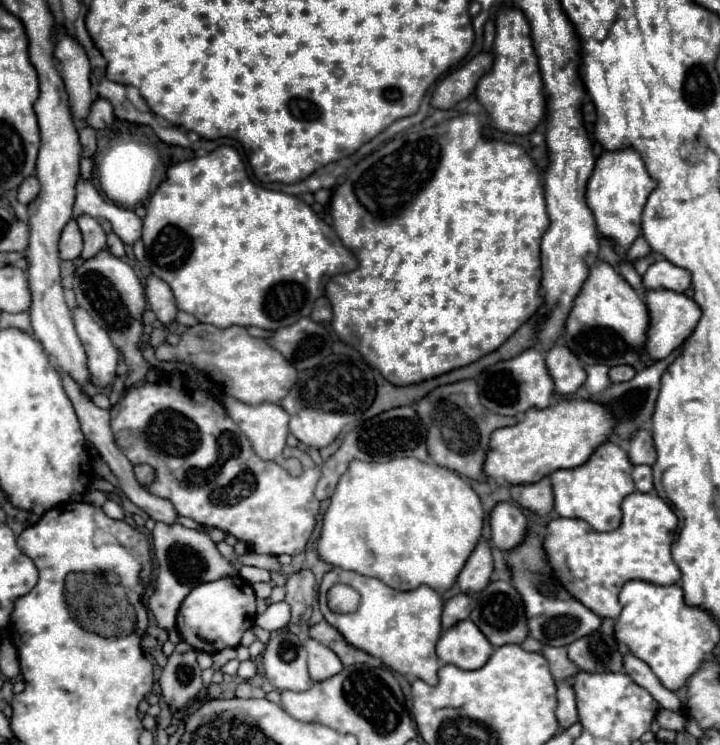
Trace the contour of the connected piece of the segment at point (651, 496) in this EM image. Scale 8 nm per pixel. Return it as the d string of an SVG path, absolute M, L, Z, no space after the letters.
M639 491L625 497L621 509L623 509L623 521L615 531L599 533L593 531L587 521L557 517L547 525L547 535L545 535L545 551L549 557L549 565L555 577L561 581L561 585L593 613L611 619L615 619L621 613L621 605L617 597L623 583L631 579L641 579L653 585L675 585L681 579L681 571L671 557L671 543L677 531L677 515L673 513L673 509L657 493L639 493Z

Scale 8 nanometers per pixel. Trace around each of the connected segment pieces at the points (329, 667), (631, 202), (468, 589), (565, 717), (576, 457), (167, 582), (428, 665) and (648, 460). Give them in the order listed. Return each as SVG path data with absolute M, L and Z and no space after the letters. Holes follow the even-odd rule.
M309 639L305 643L305 649L307 649L307 657L309 657L309 675L313 681L329 679L343 669L343 663L335 655L335 651L325 647L323 643Z
M633 149L603 151L597 161L593 175L587 183L587 205L593 211L597 229L601 235L617 243L617 251L625 253L633 245L635 237L641 233L641 213L647 203L649 193L655 189L655 181L649 177L641 155Z
M481 539L479 545L475 547L475 551L471 553L471 557L467 559L465 567L461 569L461 573L457 577L457 587L465 595L475 595L485 589L491 573L493 573L491 549L489 549L489 543Z
M561 681L557 685L557 699L559 699L559 707L557 707L557 723L561 729L567 729L569 725L577 723L577 707L575 707L575 693L573 687L567 681Z
M569 399L545 409L529 409L525 419L513 427L497 429L491 435L485 459L485 475L489 479L507 479L509 483L537 483L557 469L573 469L583 465L597 445L613 435L613 417L605 405L589 399Z
M157 523L153 529L153 549L155 549L159 573L157 573L157 589L149 599L149 607L157 619L157 625L165 631L175 627L177 609L193 587L209 581L217 581L221 577L237 575L237 569L217 551L217 545L211 541L207 533L201 533L197 529L187 529L179 523L177 525Z
M333 567L329 573L325 573L325 577L321 581L319 607L321 607L321 613L327 619L327 623L331 623L335 629L339 629L353 647L381 659L385 665L389 665L393 671L397 671L401 675L413 675L417 679L423 679L429 685L437 683L439 657L435 653L435 645L437 645L439 633L441 633L443 601L437 595L437 591L433 591L431 587L421 585L411 591L397 591L379 579L363 577L359 573ZM333 583L345 583L361 595L357 611L339 615L329 609L327 589L331 589Z
M641 429L633 441L627 441L627 455L633 465L653 465L655 463L655 447L649 429Z

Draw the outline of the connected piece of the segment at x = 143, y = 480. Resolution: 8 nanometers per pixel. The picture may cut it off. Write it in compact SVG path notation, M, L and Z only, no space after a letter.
M137 465L135 467L135 477L141 485L151 485L153 479L155 479L155 473L153 473L153 467L151 465Z

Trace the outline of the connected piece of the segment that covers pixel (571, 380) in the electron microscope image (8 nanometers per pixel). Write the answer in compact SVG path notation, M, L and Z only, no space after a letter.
M553 345L547 351L545 361L547 361L547 369L555 381L555 391L561 395L575 393L587 379L587 373L585 373L581 361L577 361L577 355L569 353L569 349L565 349L565 345Z

